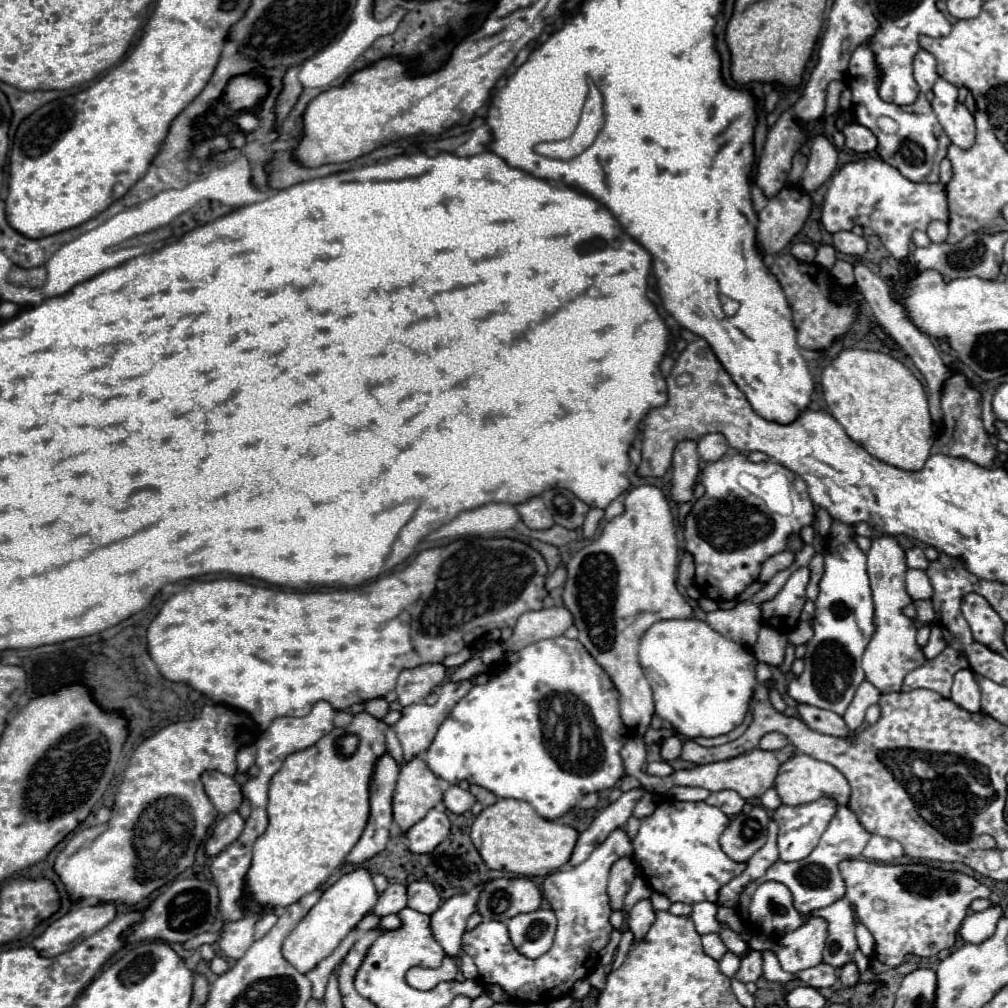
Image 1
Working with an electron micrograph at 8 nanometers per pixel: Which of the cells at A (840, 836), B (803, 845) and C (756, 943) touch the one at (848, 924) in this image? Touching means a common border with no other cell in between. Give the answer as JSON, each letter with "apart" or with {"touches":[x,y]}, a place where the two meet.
{"A":{"touches":[826,906]},"B":"apart","C":{"touches":[827,932]}}

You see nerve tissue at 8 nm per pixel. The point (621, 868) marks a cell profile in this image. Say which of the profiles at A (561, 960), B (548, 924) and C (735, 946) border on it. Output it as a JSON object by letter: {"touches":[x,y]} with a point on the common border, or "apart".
{"A":{"touches":[608,880]},"B":"apart","C":"apart"}

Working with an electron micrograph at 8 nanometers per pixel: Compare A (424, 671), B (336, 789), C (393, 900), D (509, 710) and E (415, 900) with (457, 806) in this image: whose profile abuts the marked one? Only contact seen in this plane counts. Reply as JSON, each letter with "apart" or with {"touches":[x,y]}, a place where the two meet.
{"A":"apart","B":"apart","C":"apart","D":{"touches":[454,784]},"E":"apart"}

